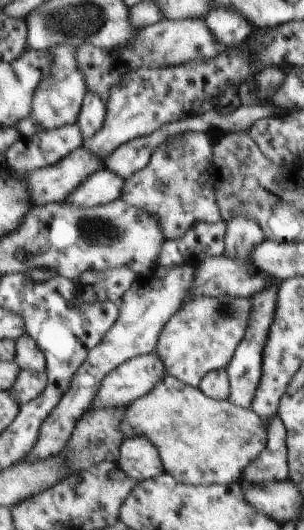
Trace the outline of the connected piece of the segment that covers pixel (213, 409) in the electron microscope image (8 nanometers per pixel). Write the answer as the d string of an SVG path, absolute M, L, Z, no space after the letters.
M166 375L165 378L148 394L140 399L137 399L134 403L131 403L125 409L125 418L123 419L121 428L125 433L125 437L133 438L136 436L146 436L151 439L160 452L162 461L165 465L166 473L172 475L174 479L179 480L183 484L192 484L195 486L205 486L210 484L228 484L232 482L241 482L243 470L247 465L262 451L266 450L267 445L267 422L263 421L253 412L249 407L241 408L236 406L232 402L226 400L212 400L208 396L204 395L204 392L198 387L188 385L182 380L175 378L174 376Z

